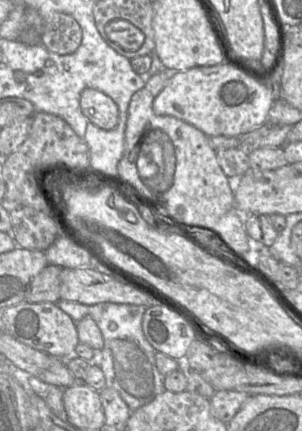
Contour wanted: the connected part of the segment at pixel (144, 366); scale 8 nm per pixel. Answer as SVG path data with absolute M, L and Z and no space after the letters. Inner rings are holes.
M59 300L57 306L74 322L91 316L100 329L104 346L98 353L98 365L104 373L106 387L114 389L129 407L130 411L150 403L165 391L163 376L157 369L155 349L146 340L142 331L142 318L147 307L139 305L98 303L84 305L78 302Z

